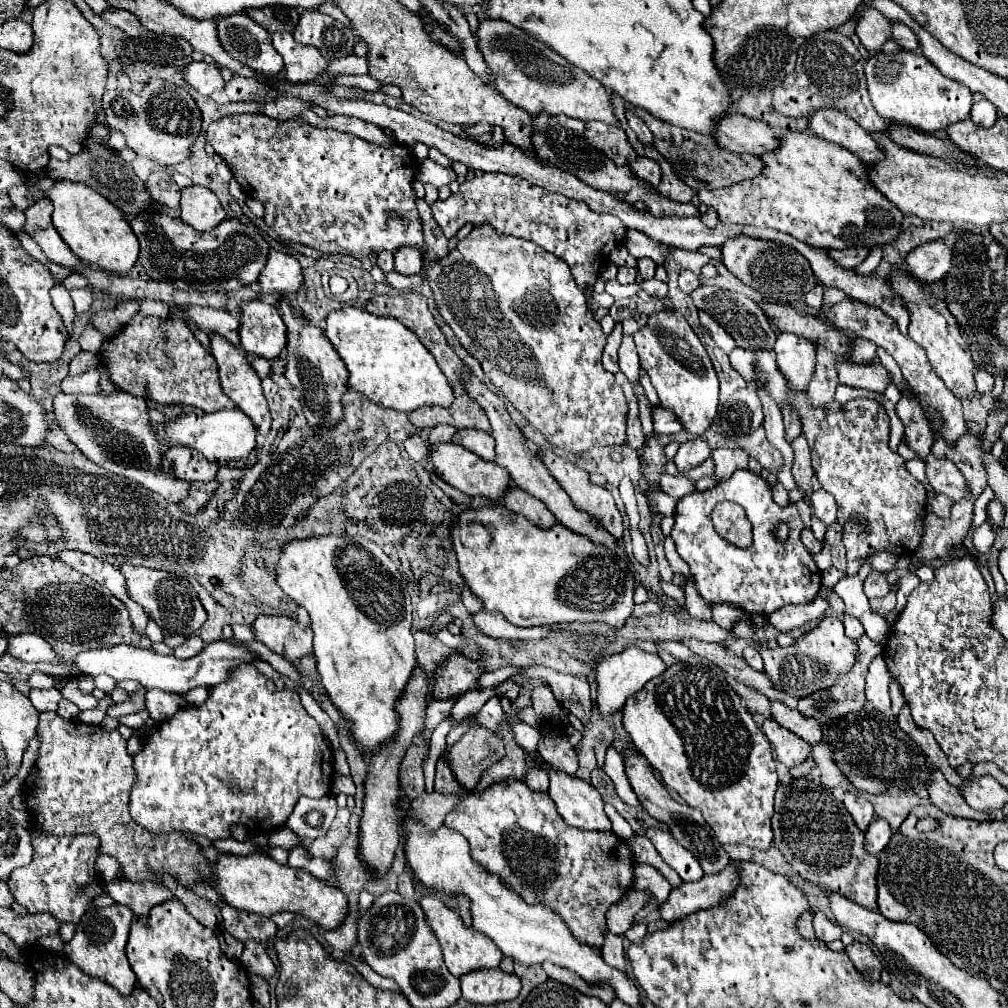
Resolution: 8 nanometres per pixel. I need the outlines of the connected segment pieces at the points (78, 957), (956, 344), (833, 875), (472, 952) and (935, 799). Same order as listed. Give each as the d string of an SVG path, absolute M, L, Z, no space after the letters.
M113 905L105 909L91 909L87 911L81 921L77 923L77 931L73 939L65 945L65 957L73 961L83 973L101 979L103 983L115 987L121 995L131 995L135 991L137 979L133 969L129 967L127 955L125 955L125 945L127 945L127 935L129 935L129 925L133 921L133 913L129 907L123 905Z
M893 271L891 283L893 283L895 293L901 295L901 299L905 301L905 305L911 313L909 337L927 351L931 367L935 369L939 379L947 385L947 389L951 389L951 393L955 393L955 397L959 397L959 401L973 399L977 393L975 377L973 377L977 373L977 369L975 369L971 349L967 349L967 341L959 333L959 325L957 325L955 317L951 317L951 313L943 301L935 301L921 285L917 285L905 273Z
M793 777L789 783L779 783L773 815L773 845L787 857L791 869L815 885L825 885L829 891L841 893L853 903L877 909L877 867L875 855L863 849L863 831L843 805L843 797L835 797L831 789L823 789L821 781L809 777Z
M425 895L419 905L423 907L423 913L427 917L427 925L431 927L431 931L435 933L441 949L443 949L443 959L445 959L445 965L447 969L451 971L451 975L455 977L461 977L473 969L483 969L483 967L499 967L501 959L503 959L503 953L499 953L499 949L487 939L487 937L481 937L481 933L473 931L473 929L467 929L461 921L461 917L449 909L437 895Z
M935 771L935 775L933 775L931 787L929 787L929 797L931 797L931 803L935 807L939 807L947 815L967 817L967 819L975 819L975 821L993 821L991 815L973 811L967 805L965 797L961 797L961 791L945 781L945 777L941 775L941 771Z

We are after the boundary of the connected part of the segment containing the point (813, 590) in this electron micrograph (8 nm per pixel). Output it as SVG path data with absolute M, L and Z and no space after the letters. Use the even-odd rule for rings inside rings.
M739 469L725 483L717 483L711 491L691 493L677 503L675 509L675 527L671 537L677 545L677 553L691 567L691 577L695 587L705 603L731 603L749 613L771 615L789 603L807 603L813 601L821 589L821 573L799 539L803 521L795 503L779 507L773 501L771 487L761 475L755 475L749 469ZM721 501L739 503L747 519L753 525L753 545L741 549L729 541L723 541L713 529L711 511ZM777 523L787 523L791 533L787 543L777 543L773 537L773 527Z

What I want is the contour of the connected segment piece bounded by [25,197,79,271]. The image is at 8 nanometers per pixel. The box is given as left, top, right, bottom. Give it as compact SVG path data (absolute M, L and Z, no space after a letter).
M47 197L37 199L35 205L25 211L25 215L27 215L25 231L39 243L39 247L49 257L49 261L75 271L79 259L67 249L65 241L51 225L51 201L47 201Z

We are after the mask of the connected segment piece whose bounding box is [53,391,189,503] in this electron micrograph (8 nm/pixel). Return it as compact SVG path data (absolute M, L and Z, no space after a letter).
M57 393L53 399L59 427L83 451L87 459L105 467L115 475L137 481L149 491L159 493L171 503L181 503L189 495L189 483L177 481L159 471L161 443L155 437L155 427L149 421L145 399L129 393L113 393L111 397L99 395L65 395Z

